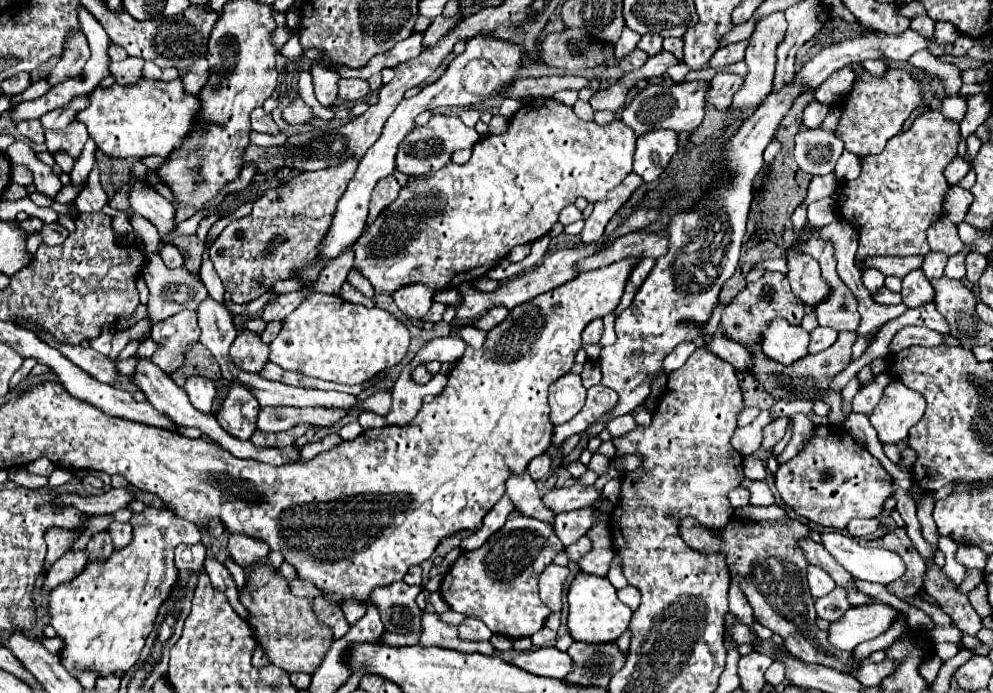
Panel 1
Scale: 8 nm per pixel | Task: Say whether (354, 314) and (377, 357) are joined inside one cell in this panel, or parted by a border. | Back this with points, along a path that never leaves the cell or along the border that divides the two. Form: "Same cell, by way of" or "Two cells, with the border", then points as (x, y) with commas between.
Same cell, by way of (367, 336)

